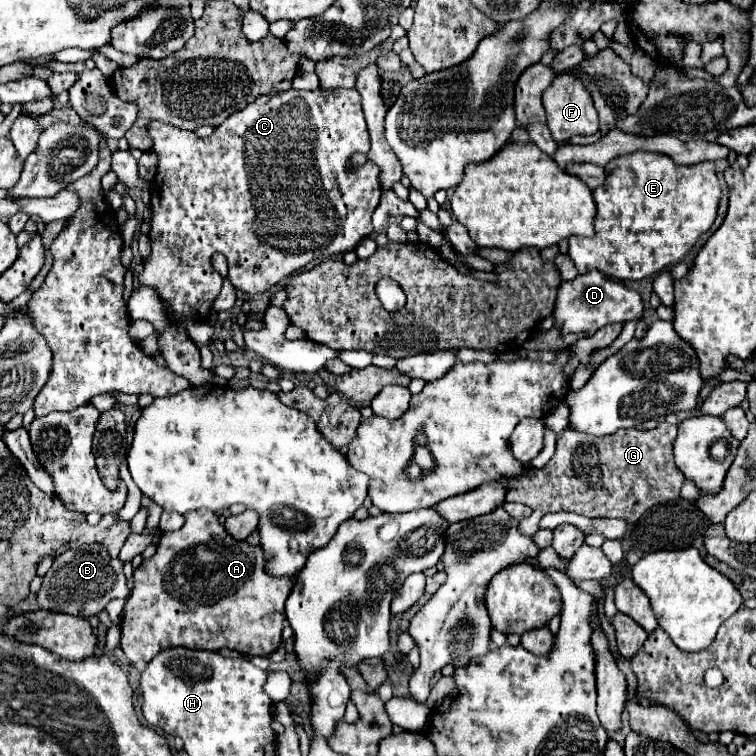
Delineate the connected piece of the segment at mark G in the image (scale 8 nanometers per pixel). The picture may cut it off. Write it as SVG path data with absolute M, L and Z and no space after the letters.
M660 423L652 431L616 431L604 439L592 435L576 435L564 431L558 437L556 453L550 467L532 469L510 481L506 501L516 501L532 507L532 515L520 521L520 531L532 537L538 531L538 521L546 513L572 511L584 517L616 517L624 521L638 521L644 511L658 503L680 497L684 475L672 459L672 443L676 439L676 425Z

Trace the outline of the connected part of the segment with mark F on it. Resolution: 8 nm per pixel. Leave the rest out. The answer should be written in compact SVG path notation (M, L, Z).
M574 73L558 75L542 93L542 101L546 109L546 125L556 143L564 143L574 135L594 135L598 131L598 111L594 109L590 93Z

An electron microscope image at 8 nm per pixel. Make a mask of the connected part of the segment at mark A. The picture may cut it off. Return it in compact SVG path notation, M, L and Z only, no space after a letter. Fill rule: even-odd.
M190 511L184 517L184 527L172 533L164 533L154 557L142 561L142 565L134 571L134 591L124 605L120 641L128 661L140 667L170 647L204 651L218 651L228 647L248 655L272 653L282 641L280 633L286 619L284 601L290 595L292 579L264 573L264 553L260 547L252 547L246 541L234 541L212 511Z

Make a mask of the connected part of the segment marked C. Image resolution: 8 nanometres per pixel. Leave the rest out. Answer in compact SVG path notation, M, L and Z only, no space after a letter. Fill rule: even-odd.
M288 89L288 91L280 91L280 93L258 95L256 101L250 103L246 109L236 111L230 117L226 117L214 129L214 133L206 139L196 137L192 131L182 131L182 129L176 129L168 123L160 123L160 121L152 121L152 125L148 125L148 131L154 141L152 149L160 155L160 169L156 173L156 179L152 181L152 187L150 187L150 191L152 191L152 221L150 221L152 255L150 255L150 259L144 261L144 269L138 277L138 281L154 287L158 291L158 295L162 299L166 299L174 307L174 311L184 317L192 317L196 321L208 321L210 307L212 307L214 299L218 297L222 281L224 281L222 275L212 269L210 257L214 253L226 255L226 259L228 259L228 275L226 277L236 289L242 289L246 293L264 293L272 285L280 283L282 279L288 279L300 267L306 267L308 263L314 263L318 259L326 259L328 255L352 251L364 237L368 237L372 233L372 213L378 207L378 201L382 195L382 187L378 181L380 169L372 161L366 161L356 171L352 171L352 173L346 171L346 163L352 153L366 155L370 149L368 129L366 129L364 113L360 107L360 93L356 89L332 89L332 91L326 91L326 89L316 89L316 91Z

